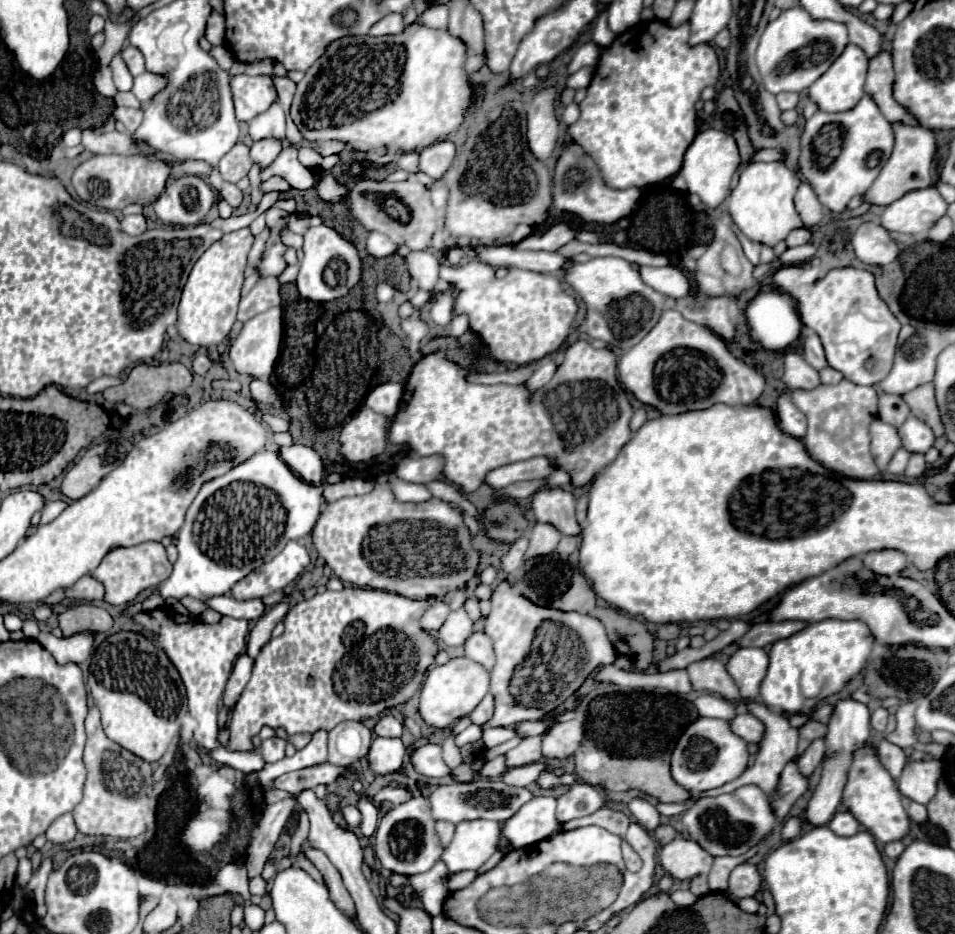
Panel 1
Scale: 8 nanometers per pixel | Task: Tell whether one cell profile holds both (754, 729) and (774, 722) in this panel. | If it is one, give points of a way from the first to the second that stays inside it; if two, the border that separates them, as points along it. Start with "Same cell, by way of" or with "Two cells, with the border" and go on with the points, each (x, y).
Two cells, with the border (746, 711), (748, 713), (753, 714), (753, 716), (759, 718), (759, 720), (761, 720), (761, 722), (765, 725), (764, 738), (758, 743), (756, 747)

